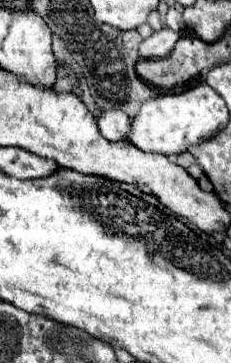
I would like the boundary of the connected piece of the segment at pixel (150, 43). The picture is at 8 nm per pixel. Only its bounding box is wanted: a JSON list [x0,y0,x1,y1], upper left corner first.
[139,27,179,59]

